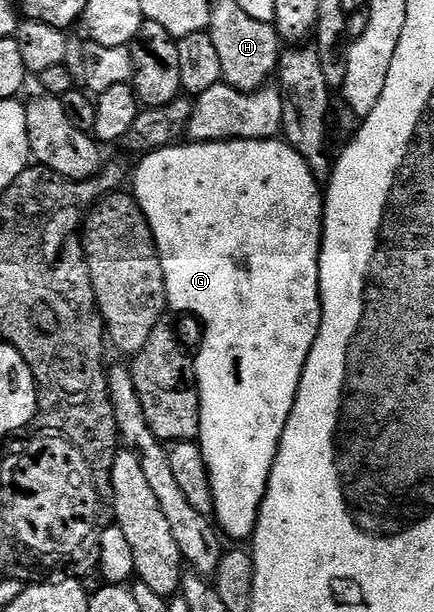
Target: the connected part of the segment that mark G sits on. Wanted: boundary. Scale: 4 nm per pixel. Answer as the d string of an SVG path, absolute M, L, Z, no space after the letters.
M267 138L266 140L234 140L233 142L194 142L188 146L167 146L153 154L143 155L136 166L136 190L134 197L142 208L160 253L164 283L168 293L169 307L180 314L193 314L204 321L204 343L200 355L195 355L196 387L200 389L200 451L206 460L206 468L214 496L214 522L225 539L251 539L256 531L260 505L268 491L268 481L276 453L286 428L286 420L294 408L296 393L302 380L302 372L314 340L320 331L320 243L324 236L324 199L321 183L302 160L302 156L287 141Z

